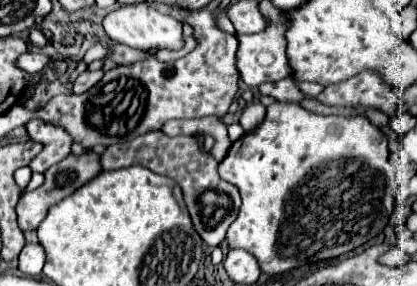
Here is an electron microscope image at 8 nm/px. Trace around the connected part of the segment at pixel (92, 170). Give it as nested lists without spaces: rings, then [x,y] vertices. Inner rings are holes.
[[[70,154],[68,158],[64,158],[62,162],[58,162],[56,166],[48,168],[44,172],[46,180],[40,188],[32,190],[32,192],[24,192],[18,206],[16,206],[16,214],[18,214],[18,224],[20,224],[20,230],[22,232],[28,232],[28,230],[36,230],[38,224],[44,220],[48,208],[52,208],[54,204],[58,204],[62,198],[70,196],[74,190],[78,190],[80,186],[84,186],[86,182],[90,182],[92,178],[96,178],[98,174],[102,172],[102,166],[100,166],[100,156],[98,154],[82,154],[82,156],[74,156]],[[98,164],[98,166],[96,166]]]

